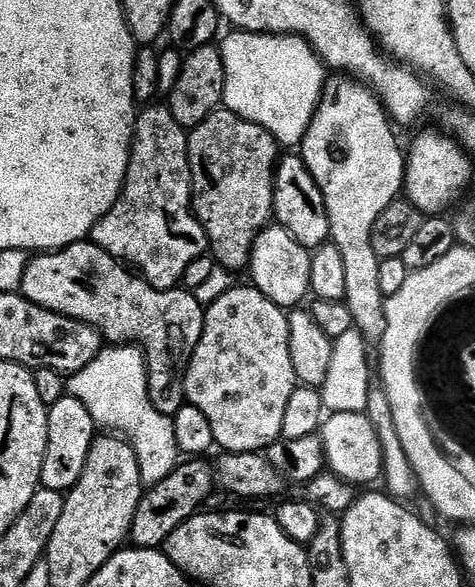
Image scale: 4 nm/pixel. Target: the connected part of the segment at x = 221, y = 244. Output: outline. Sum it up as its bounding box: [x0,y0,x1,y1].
[188,108,279,272]

